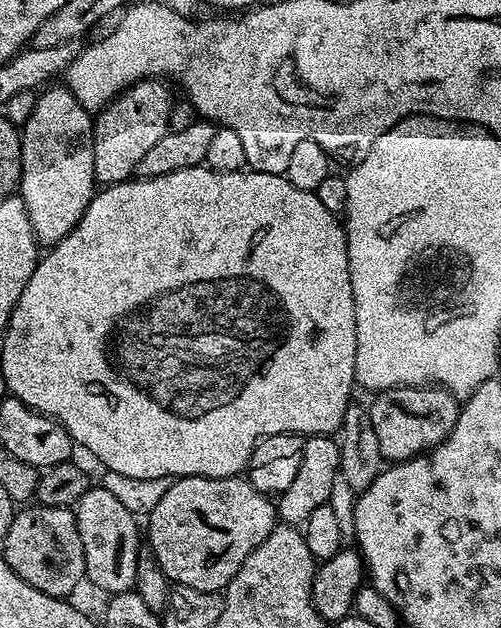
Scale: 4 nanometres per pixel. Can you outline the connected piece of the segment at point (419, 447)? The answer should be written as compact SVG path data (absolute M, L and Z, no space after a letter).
M401 385L397 389L378 392L373 405L368 406L369 418L379 439L379 451L386 462L409 461L433 450L451 435L461 413L458 398L448 389Z

